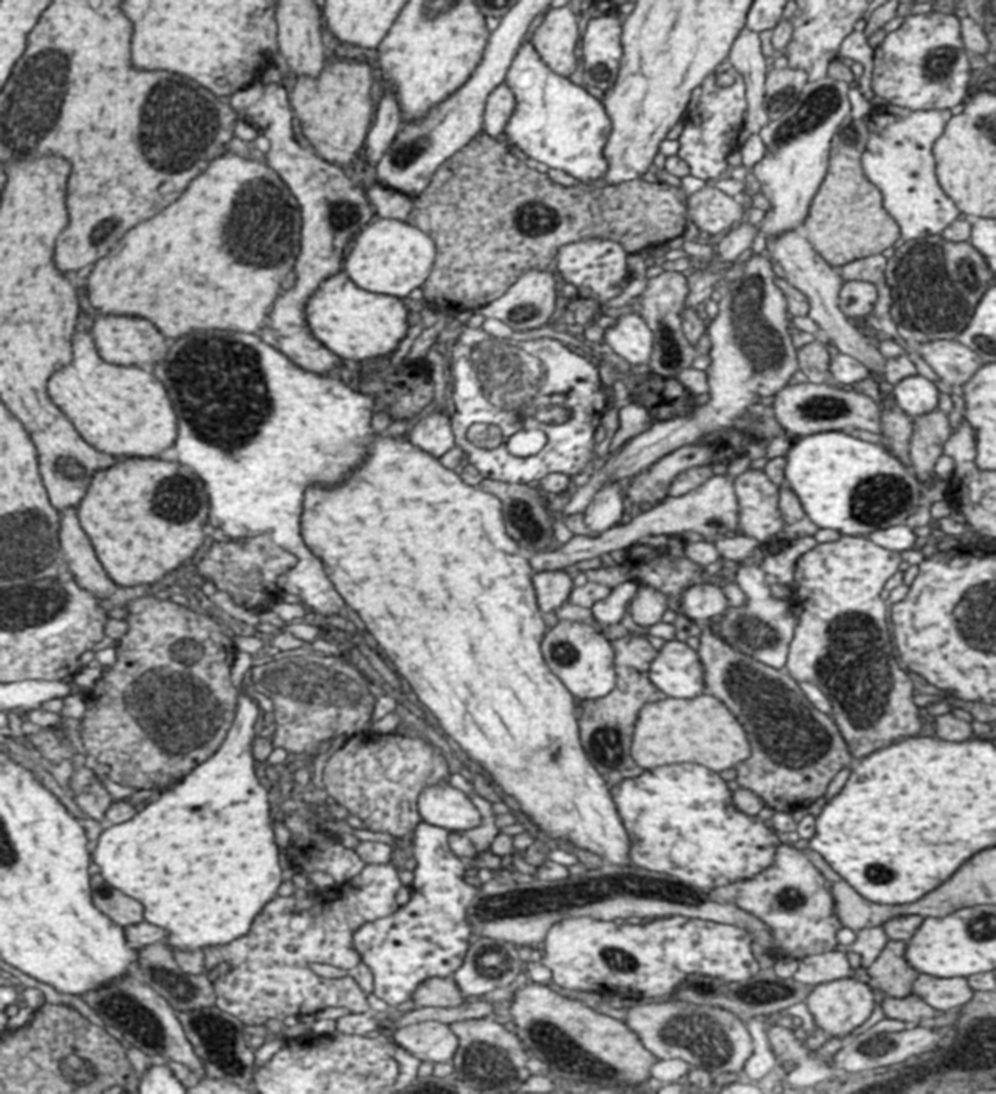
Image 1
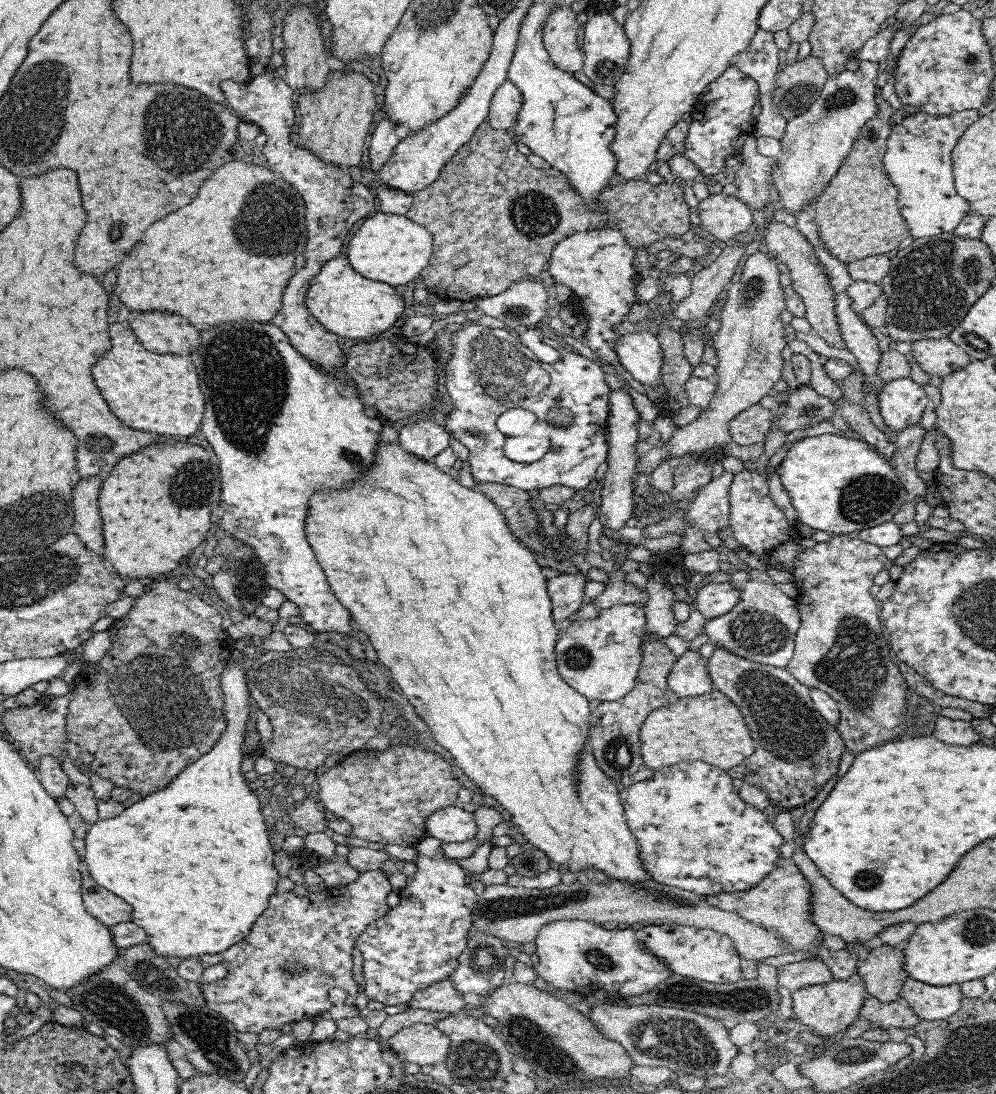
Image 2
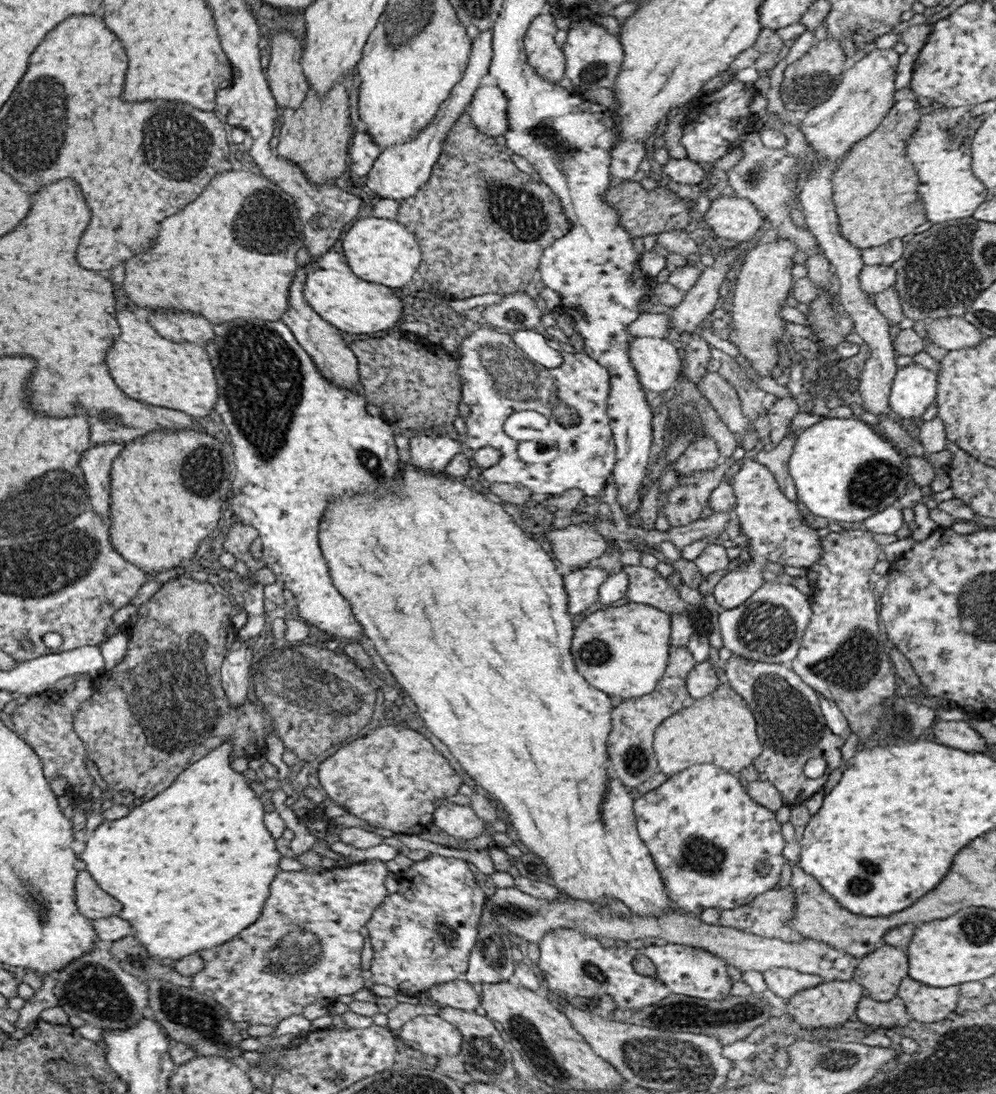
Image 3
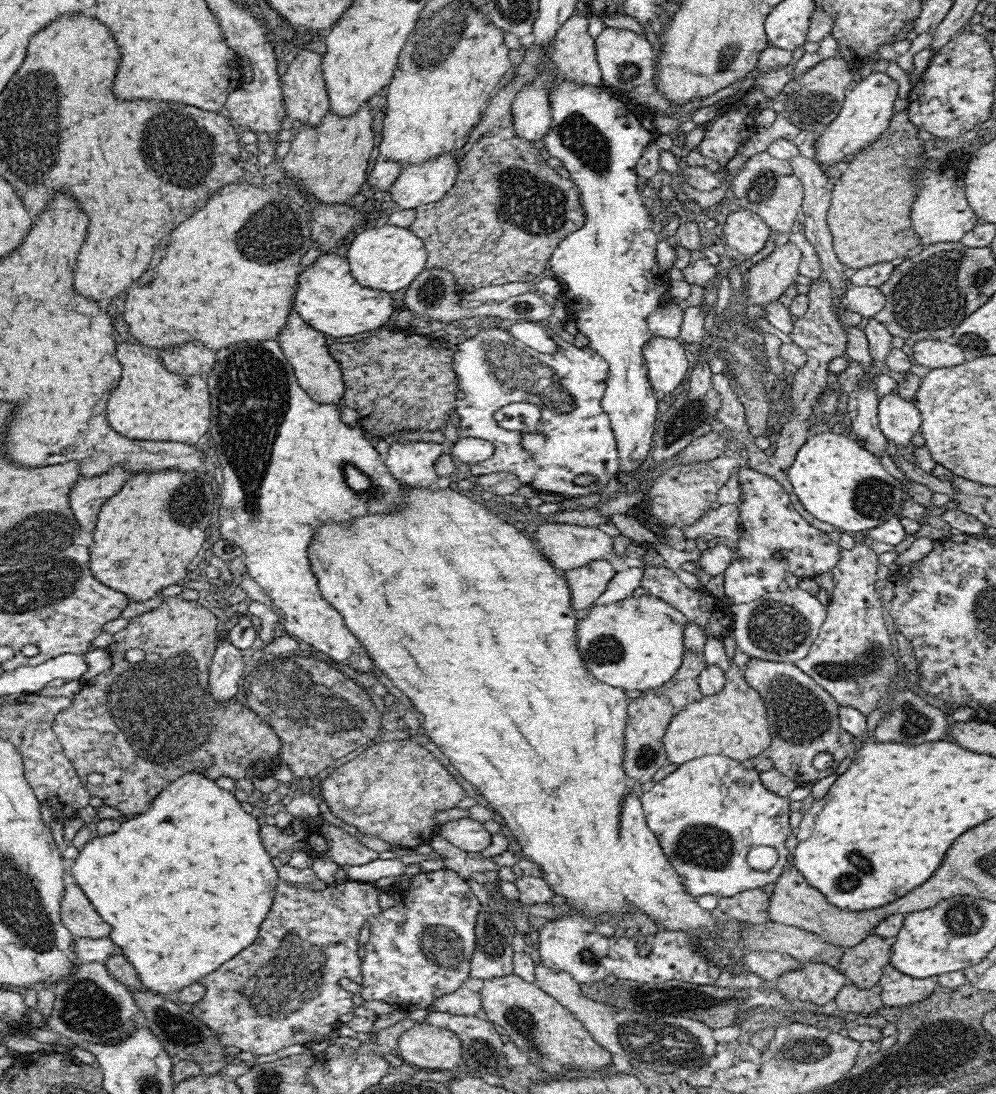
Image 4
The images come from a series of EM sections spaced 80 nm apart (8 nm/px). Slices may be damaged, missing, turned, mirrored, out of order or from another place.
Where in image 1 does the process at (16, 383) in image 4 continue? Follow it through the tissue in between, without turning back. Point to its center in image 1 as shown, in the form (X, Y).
(15, 322)

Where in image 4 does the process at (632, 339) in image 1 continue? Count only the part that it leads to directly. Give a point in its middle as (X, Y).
(668, 365)

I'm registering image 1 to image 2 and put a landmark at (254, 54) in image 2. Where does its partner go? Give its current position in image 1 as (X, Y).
(251, 51)

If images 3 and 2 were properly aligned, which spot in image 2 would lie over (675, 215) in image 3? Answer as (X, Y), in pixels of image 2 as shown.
(679, 216)

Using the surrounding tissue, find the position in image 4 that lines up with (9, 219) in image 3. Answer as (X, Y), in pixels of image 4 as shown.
(6, 229)

